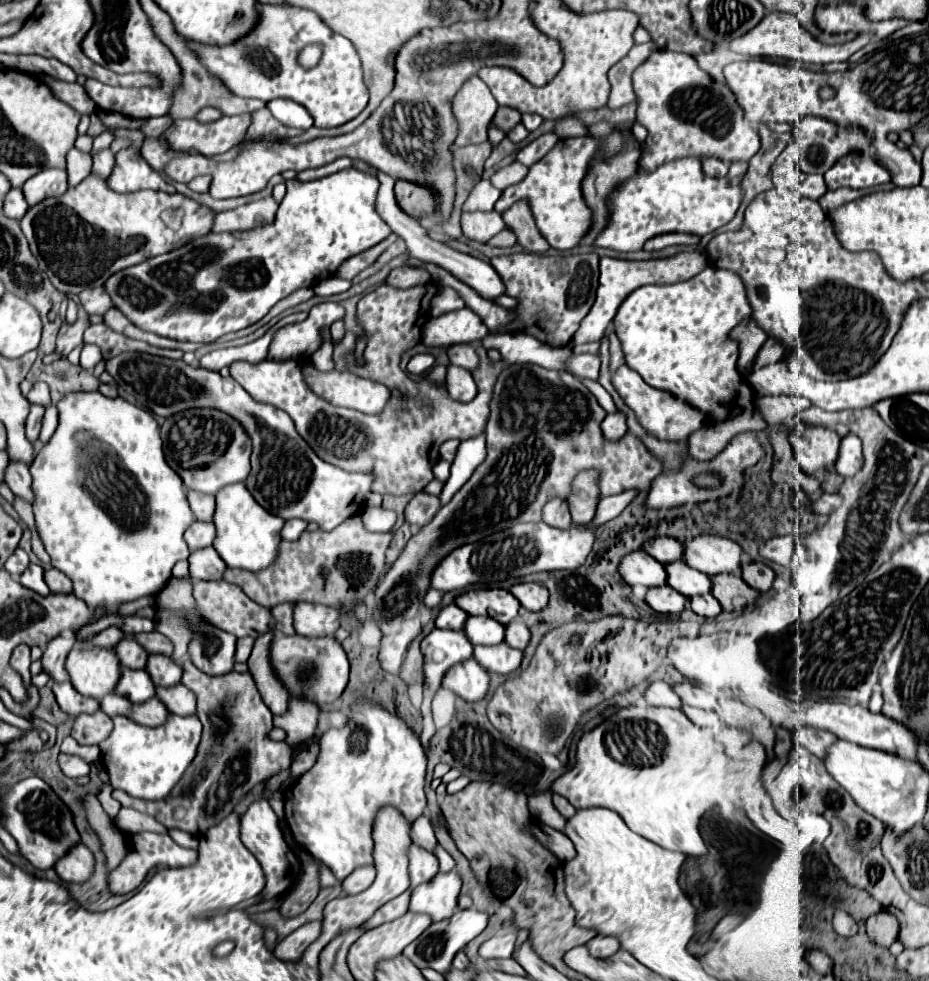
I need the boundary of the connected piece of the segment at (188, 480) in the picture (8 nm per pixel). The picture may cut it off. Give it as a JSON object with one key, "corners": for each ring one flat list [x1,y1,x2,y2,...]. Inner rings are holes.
{"corners":[[200,407,170,415,160,427,160,437,166,463,180,475,188,489,216,495,230,483,246,481,250,473,250,437,244,427,224,411]]}

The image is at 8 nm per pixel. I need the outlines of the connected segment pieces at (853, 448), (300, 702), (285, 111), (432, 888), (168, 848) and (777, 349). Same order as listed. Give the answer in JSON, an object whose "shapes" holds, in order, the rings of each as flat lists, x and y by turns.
{"shapes":[[[848,433,840,443,840,451,838,451,834,469,842,477,852,477,860,469,860,465,862,465,862,443,856,435]],[[290,699,288,715,274,715,274,727,286,731,286,743,296,747,314,737,320,707,308,699]],[[274,99,274,101,268,103,268,109,272,111,272,115,274,115,280,123,284,123,284,125,288,125,288,127,310,129,312,123,314,123,312,115,310,115,300,103,292,101,292,99]],[[456,871,438,873,432,881,420,885,418,889,412,889,410,911,424,913,434,923,440,919,452,917,456,911,456,905,458,905,460,885,462,885,462,881]],[[126,833,124,835,126,841,126,857,122,859,122,863,108,875,108,889,114,895,126,895,130,891,134,891,144,877,148,875,148,871,156,865,172,865,172,867,186,867,192,865,198,857,198,853,194,849,184,849,178,847,170,835,158,835,158,833]],[[768,337,764,341,764,345,760,347,760,351,756,353,756,363,752,363,752,369,760,369,760,367,764,367,768,363,780,361,782,355,784,355,784,345,778,339]]]}

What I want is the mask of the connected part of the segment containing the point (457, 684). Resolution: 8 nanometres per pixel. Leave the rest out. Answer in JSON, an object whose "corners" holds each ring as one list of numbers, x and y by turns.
{"corners":[[468,659,468,663,460,663,460,667,452,667,452,671,444,675,442,687,448,687,464,701,478,701,486,695,488,681,488,671,474,659]]}

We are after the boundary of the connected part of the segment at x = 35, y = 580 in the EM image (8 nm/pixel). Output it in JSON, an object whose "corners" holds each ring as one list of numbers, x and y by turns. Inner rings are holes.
{"corners":[[30,563,28,569,20,575,20,583,22,583,24,587,40,593,40,595,48,595,48,593,50,593,50,589,48,589,46,583,44,583,44,569,42,569,40,565]]}

